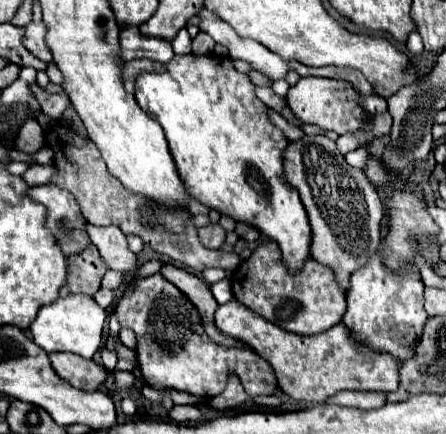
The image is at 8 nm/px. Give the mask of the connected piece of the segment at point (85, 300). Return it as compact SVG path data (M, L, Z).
M68 295L60 297L50 305L44 305L32 325L30 332L34 343L42 347L46 353L54 351L70 351L80 357L92 359L102 343L102 327L106 321L106 311L88 295Z

